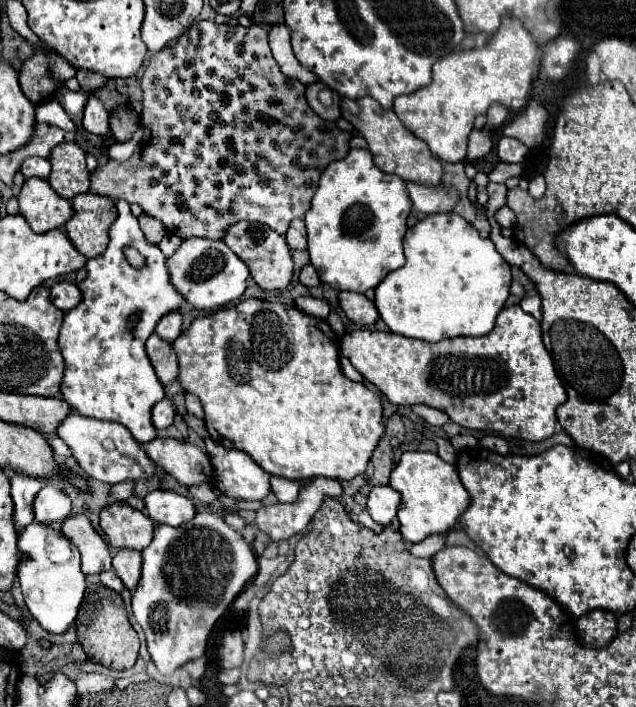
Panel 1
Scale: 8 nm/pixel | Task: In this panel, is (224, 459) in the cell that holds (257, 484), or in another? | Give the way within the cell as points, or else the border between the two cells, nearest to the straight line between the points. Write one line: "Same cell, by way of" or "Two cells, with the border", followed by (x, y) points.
Same cell, by way of (235, 461)

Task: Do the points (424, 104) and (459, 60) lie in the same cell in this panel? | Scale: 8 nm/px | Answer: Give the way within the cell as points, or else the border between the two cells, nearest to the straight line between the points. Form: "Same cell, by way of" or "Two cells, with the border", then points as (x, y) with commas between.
Same cell, by way of (460, 76)

